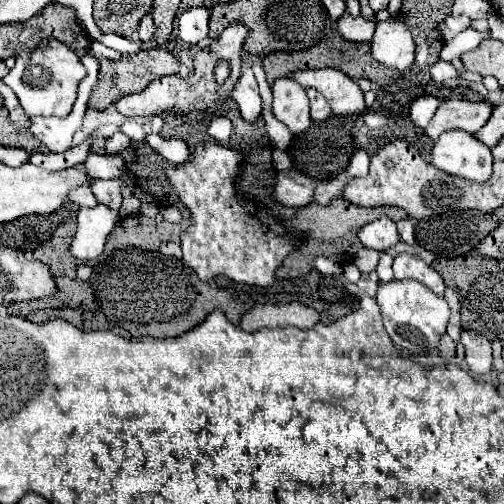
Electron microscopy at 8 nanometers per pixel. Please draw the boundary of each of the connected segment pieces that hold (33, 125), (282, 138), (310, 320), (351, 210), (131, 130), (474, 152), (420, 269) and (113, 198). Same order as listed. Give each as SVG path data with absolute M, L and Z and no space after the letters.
M79 90L77 102L73 112L67 118L43 118L35 116L29 118L27 130L41 140L51 152L65 152L71 148L71 138L75 130L81 126L85 110L87 110L87 100L89 100L89 90Z
M261 92L261 98L265 102L265 108L263 108L263 118L265 122L269 124L269 138L275 142L275 144L291 144L291 132L279 122L275 120L275 116L271 114L271 92Z
M297 302L291 304L259 304L241 318L241 328L245 332L257 332L261 328L281 328L281 326L295 326L295 328L313 328L319 322L319 314L311 306L303 306Z
M343 198L333 200L329 206L309 204L309 206L299 208L297 214L285 222L285 226L287 226L289 230L305 232L305 234L309 234L311 238L309 238L301 248L297 248L291 256L285 258L283 266L277 270L277 276L279 276L279 278L295 278L295 276L301 276L301 274L311 272L317 256L325 256L325 258L329 258L329 260L341 264L341 266L351 264L351 262L355 260L353 256L355 256L357 250L363 246L363 244L359 242L359 238L357 238L359 228L365 226L367 222L377 220L379 216L387 216L387 218L391 218L393 222L399 222L401 218L405 218L405 210L393 208L393 206L363 208L363 206L355 206L355 204L351 204L351 202L345 202Z
M127 120L123 126L121 126L121 132L125 132L131 140L145 140L145 130L143 130L143 126L141 124L137 124L137 122L131 122L131 120Z
M463 130L443 132L433 146L433 166L473 182L485 182L491 176L493 156L473 134Z
M399 254L393 262L393 274L395 274L395 280L411 278L431 288L437 296L445 294L445 284L443 284L443 278L437 274L437 270L433 270L413 254Z
M123 174L123 176L117 178L117 180L93 180L93 182L91 182L91 192L95 194L95 198L97 198L101 204L105 202L105 204L109 204L111 208L119 210L119 208L121 208L121 200L123 200L121 190L123 190L125 182L127 182L127 184L133 184L133 176L131 176L131 174Z

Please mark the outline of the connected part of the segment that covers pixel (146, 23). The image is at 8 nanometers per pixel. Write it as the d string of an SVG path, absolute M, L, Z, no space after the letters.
M147 14L147 16L141 20L141 24L139 24L139 38L141 38L143 42L151 42L153 32L155 32L153 18L151 18L151 14Z

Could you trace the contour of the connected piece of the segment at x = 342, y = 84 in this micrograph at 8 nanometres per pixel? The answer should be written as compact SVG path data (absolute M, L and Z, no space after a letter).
M317 68L289 74L303 88L319 90L331 104L335 114L361 114L365 112L361 88L343 72L335 68Z

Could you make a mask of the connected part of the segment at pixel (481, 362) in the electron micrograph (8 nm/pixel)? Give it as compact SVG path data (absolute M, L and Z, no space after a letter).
M463 330L461 344L465 346L465 362L471 372L475 374L491 372L491 342L485 336Z

